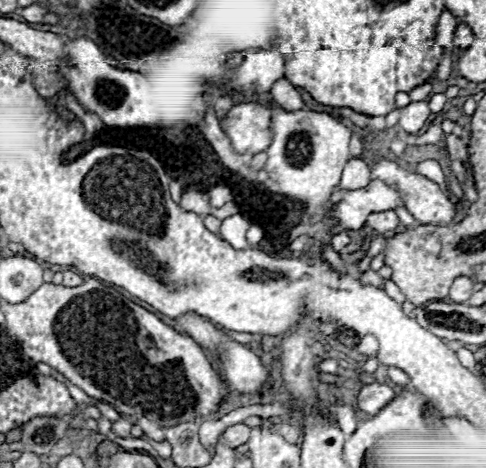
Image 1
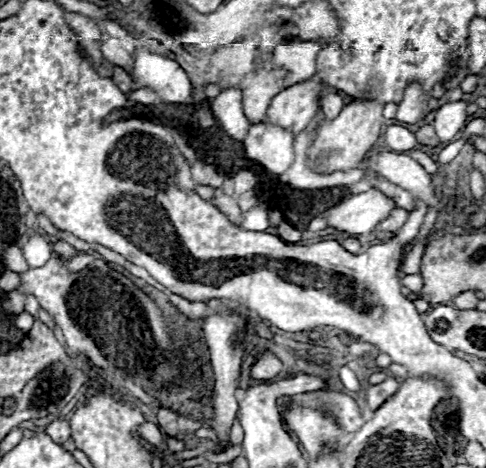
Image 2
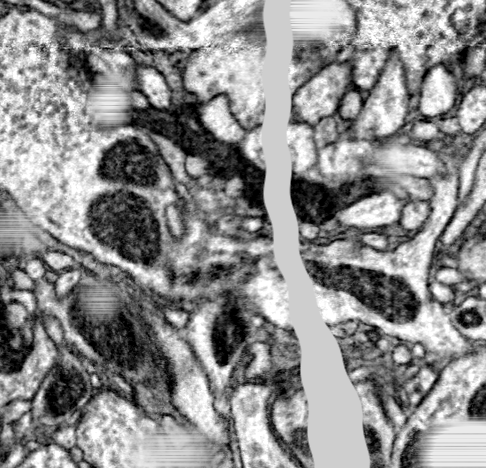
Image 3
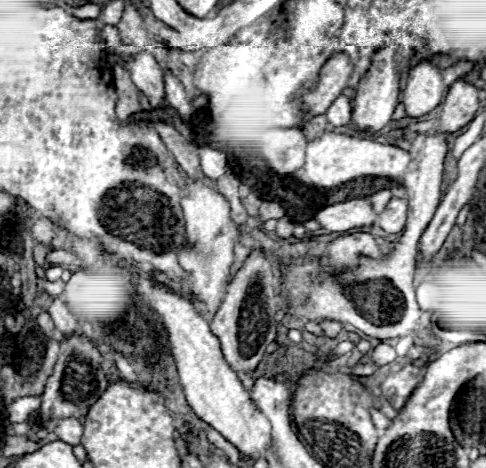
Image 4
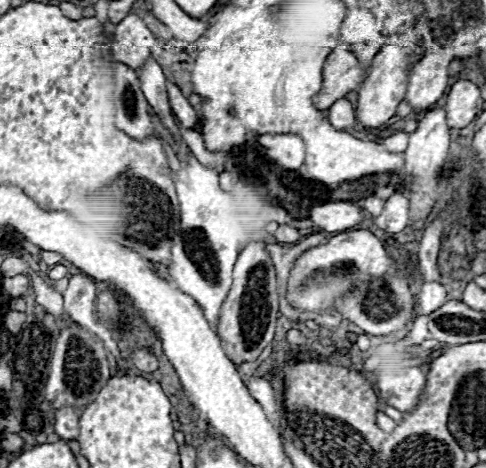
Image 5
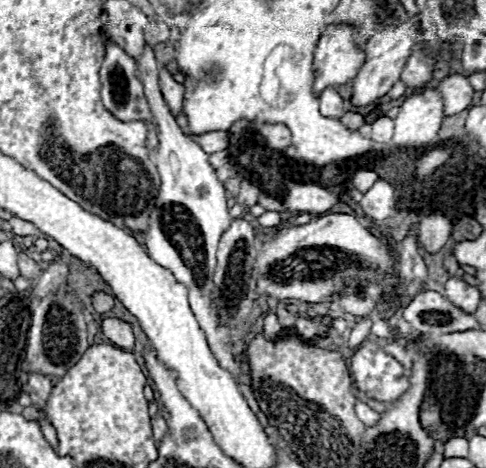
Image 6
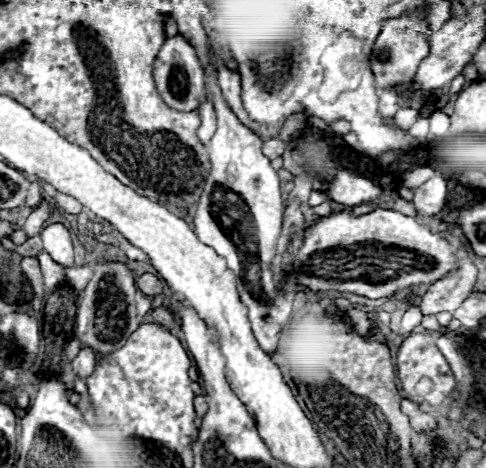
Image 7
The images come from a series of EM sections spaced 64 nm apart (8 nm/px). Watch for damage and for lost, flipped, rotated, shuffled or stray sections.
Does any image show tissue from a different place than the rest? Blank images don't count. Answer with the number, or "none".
none

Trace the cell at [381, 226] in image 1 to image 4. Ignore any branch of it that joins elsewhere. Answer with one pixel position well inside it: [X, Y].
[393, 219]

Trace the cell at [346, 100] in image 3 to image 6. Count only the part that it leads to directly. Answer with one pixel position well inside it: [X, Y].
[331, 104]

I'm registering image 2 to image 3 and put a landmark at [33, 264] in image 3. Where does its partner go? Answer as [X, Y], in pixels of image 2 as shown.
[38, 253]

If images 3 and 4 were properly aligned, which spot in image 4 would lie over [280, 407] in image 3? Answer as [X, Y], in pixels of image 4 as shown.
[305, 405]

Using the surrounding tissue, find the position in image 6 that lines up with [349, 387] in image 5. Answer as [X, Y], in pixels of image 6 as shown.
[325, 374]

